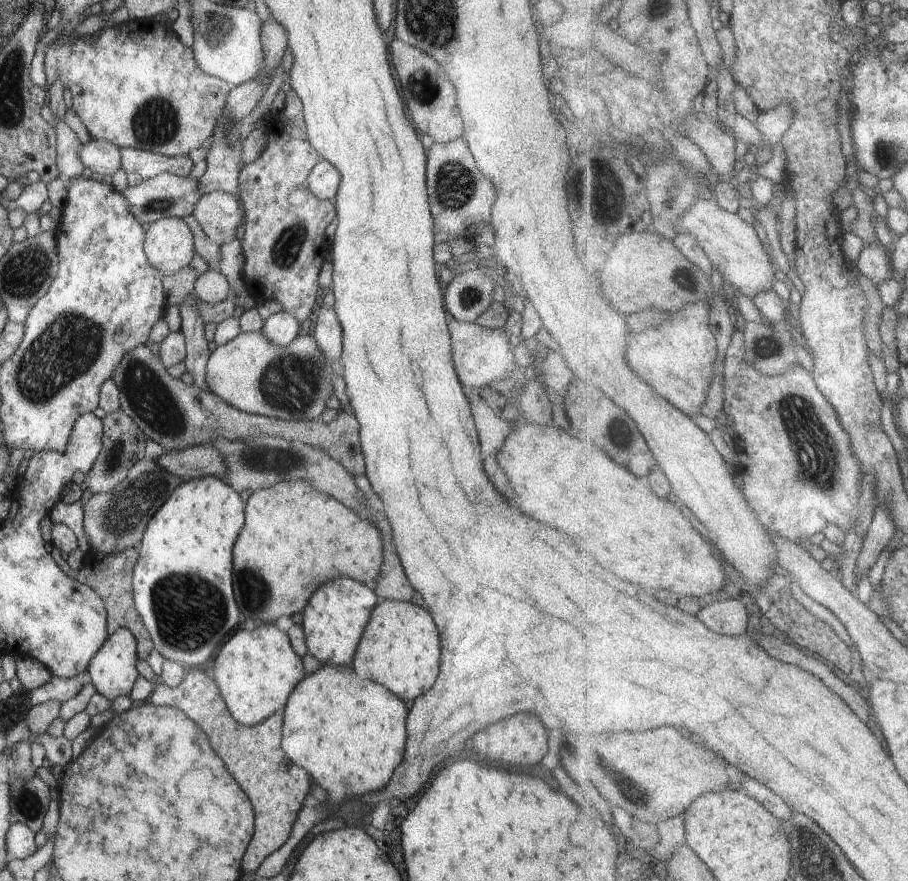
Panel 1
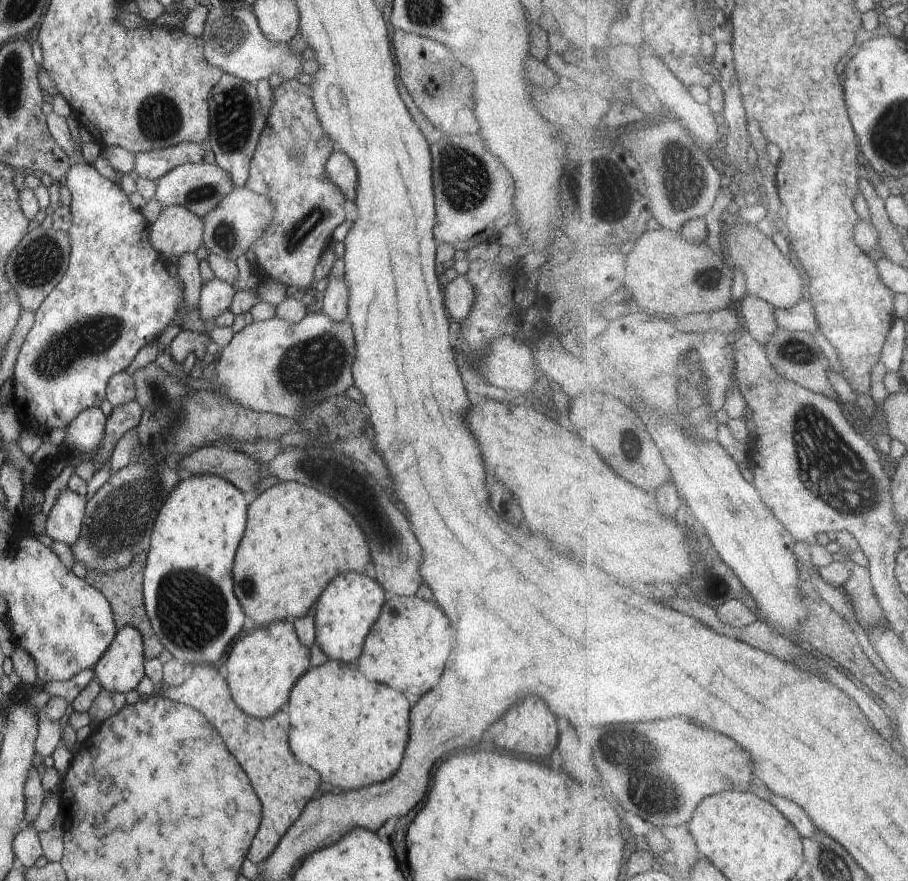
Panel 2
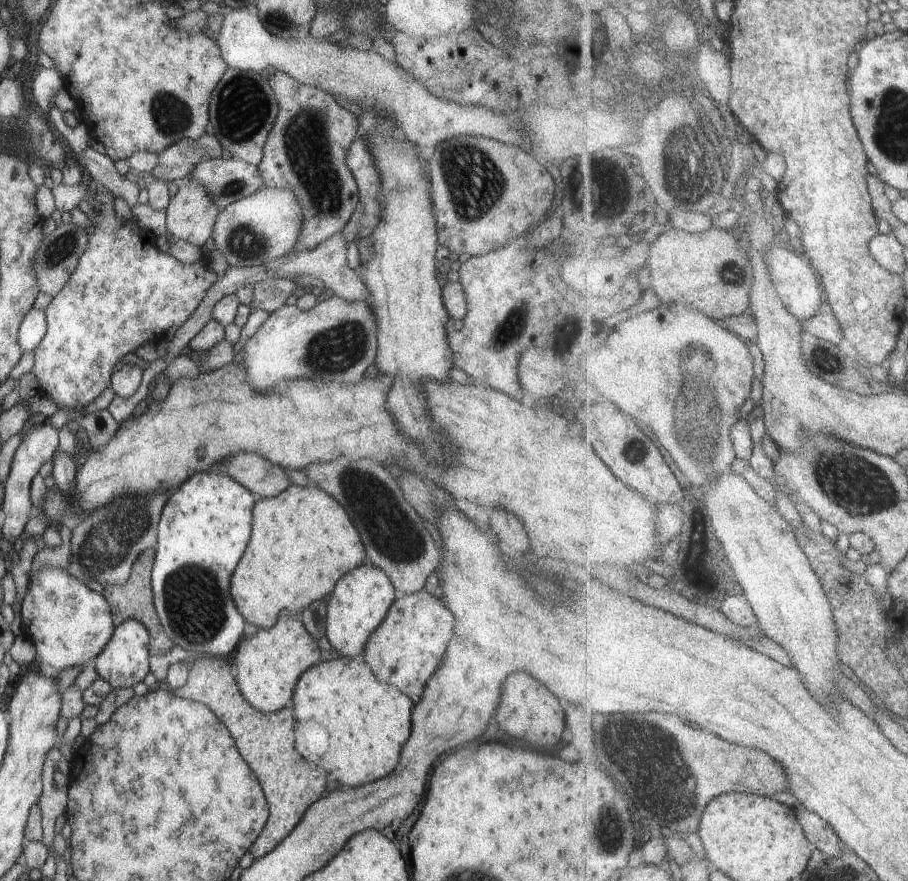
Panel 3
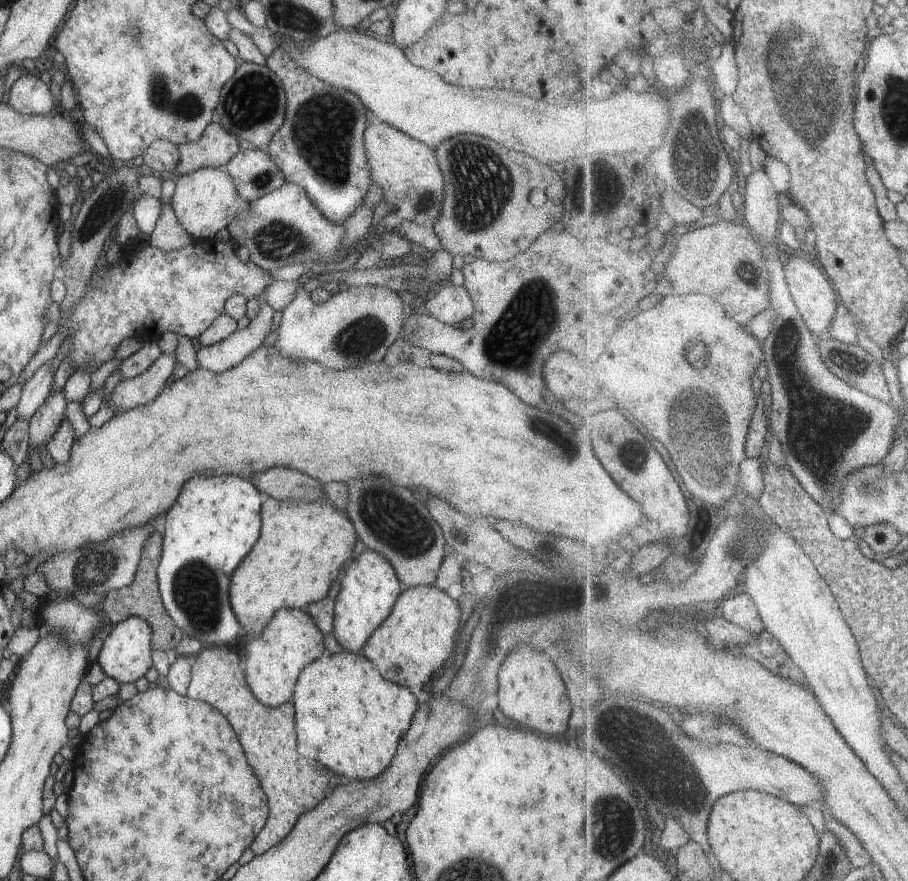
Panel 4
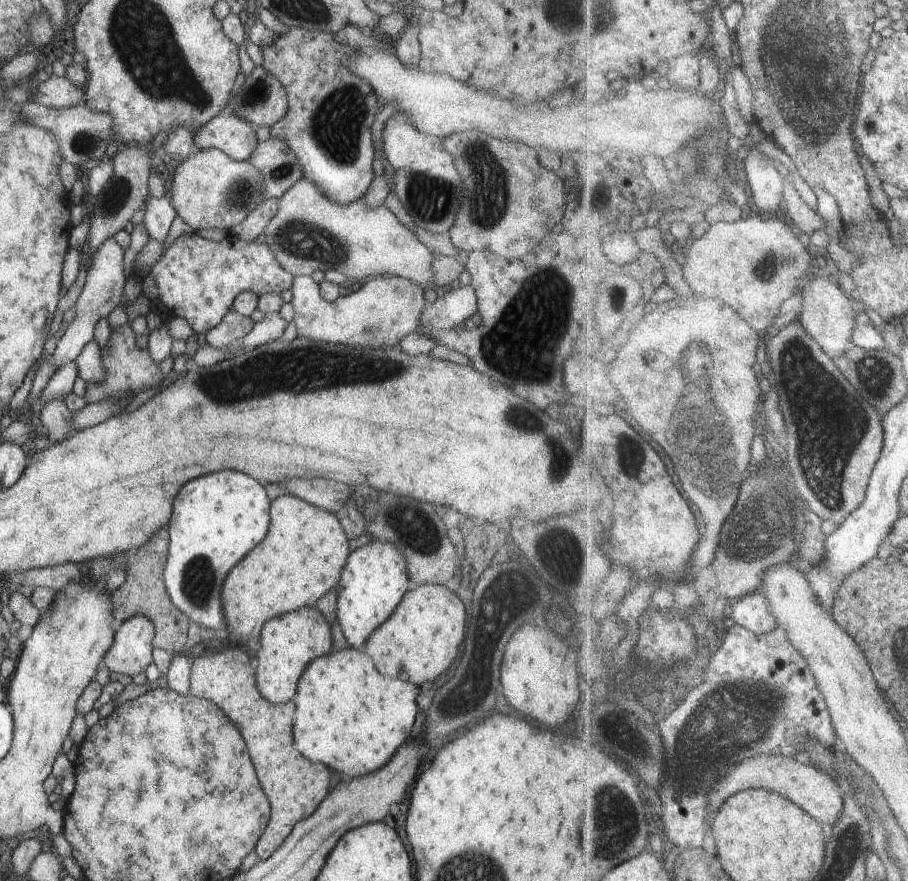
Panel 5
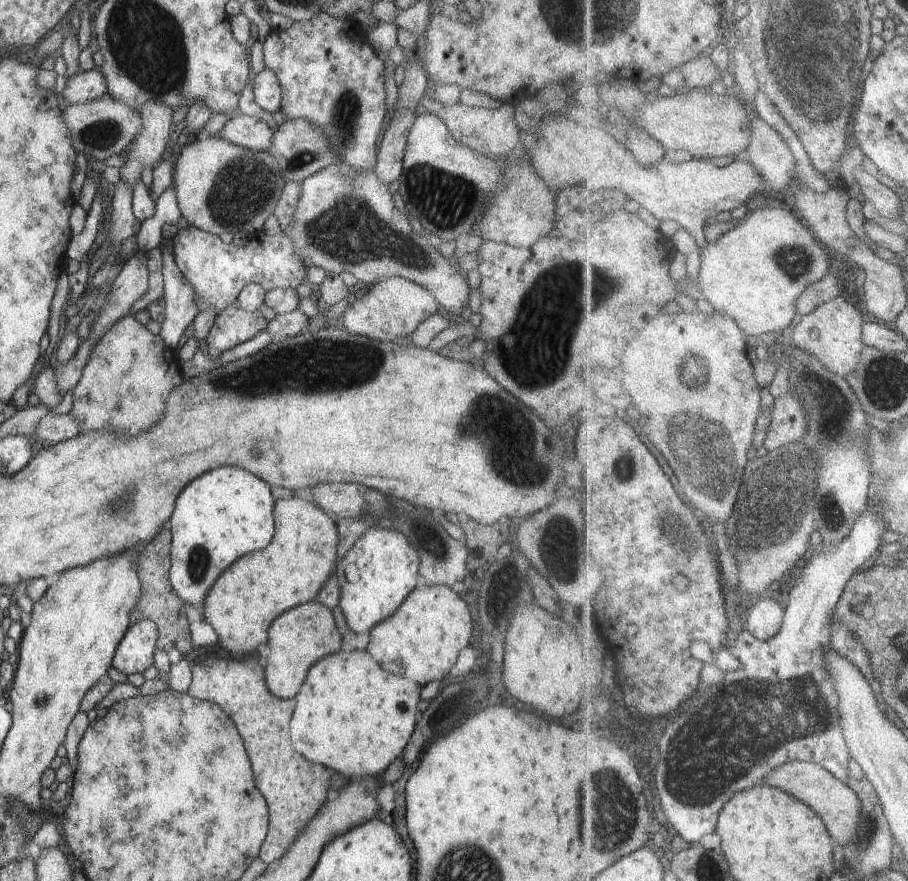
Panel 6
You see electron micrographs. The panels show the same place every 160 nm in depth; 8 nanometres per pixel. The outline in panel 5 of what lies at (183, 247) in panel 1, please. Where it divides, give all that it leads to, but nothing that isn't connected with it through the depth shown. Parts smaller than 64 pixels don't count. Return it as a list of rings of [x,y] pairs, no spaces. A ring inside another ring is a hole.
[[[218,148],[194,149],[174,169],[170,203],[194,232],[203,228],[229,230],[265,199],[262,174],[247,161],[234,161]]]

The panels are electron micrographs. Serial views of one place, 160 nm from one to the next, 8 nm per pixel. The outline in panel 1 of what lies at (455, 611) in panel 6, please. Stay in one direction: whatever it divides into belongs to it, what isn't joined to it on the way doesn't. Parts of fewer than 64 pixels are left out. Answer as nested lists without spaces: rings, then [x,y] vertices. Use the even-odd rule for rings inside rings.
[[[384,599],[371,609],[349,666],[359,678],[384,686],[406,702],[433,686],[439,663],[439,635],[431,613],[411,601]]]

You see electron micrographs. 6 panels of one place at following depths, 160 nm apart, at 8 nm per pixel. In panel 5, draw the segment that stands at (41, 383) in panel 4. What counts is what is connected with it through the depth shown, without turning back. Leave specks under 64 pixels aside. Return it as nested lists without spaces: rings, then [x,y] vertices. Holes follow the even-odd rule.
[[[108,236],[94,250],[90,260],[90,267],[86,271],[86,281],[74,304],[75,316],[64,328],[64,332],[52,353],[55,371],[62,364],[75,360],[81,347],[85,346],[93,338],[93,327],[97,320],[106,318],[113,308],[117,308],[121,304],[121,290],[127,279],[124,255],[124,250],[119,247],[113,236]]]

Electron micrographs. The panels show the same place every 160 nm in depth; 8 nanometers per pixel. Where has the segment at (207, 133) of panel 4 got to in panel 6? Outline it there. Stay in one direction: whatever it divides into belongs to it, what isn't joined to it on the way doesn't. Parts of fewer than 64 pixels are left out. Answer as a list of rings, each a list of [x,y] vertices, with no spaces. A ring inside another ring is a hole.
[[[241,112],[235,117],[227,118],[215,135],[252,151],[267,151],[272,134],[264,121]]]

